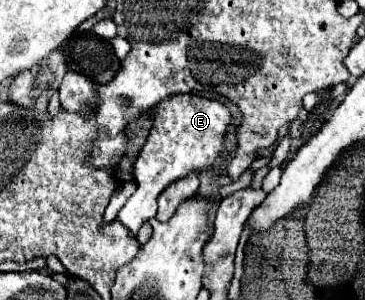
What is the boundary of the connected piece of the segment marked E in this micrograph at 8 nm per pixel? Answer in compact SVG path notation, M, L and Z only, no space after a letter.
M173 94L171 98L159 102L149 136L135 162L133 176L137 190L117 214L117 220L121 220L135 236L139 226L157 214L157 198L171 182L177 182L193 172L209 170L215 164L223 152L229 126L231 112L217 100L209 100L199 94Z

